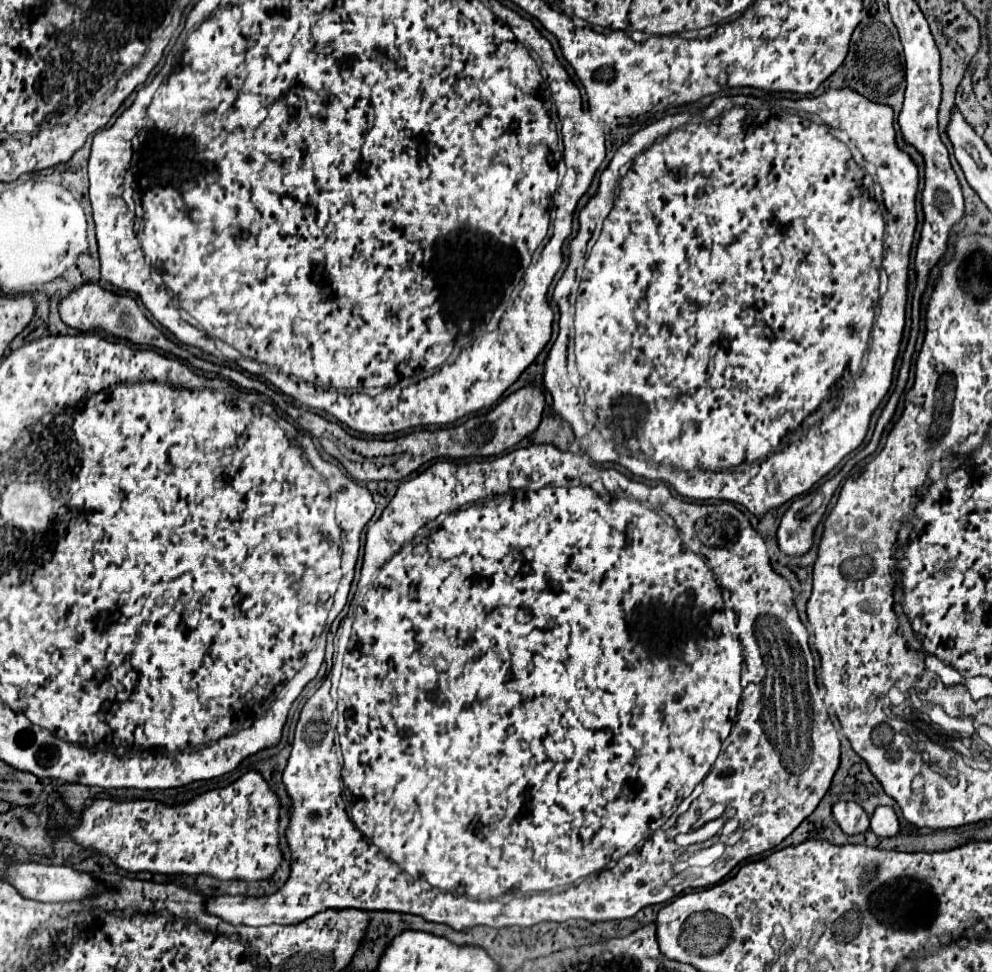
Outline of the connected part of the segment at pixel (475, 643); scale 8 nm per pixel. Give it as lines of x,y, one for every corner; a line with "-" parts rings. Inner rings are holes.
529,445
529,447
521,447
521,449
515,449
515,451
511,451
511,453
507,453
507,455
501,455
501,457
493,457
493,461
459,461
459,463
455,463
455,461
437,461
437,463
433,463
433,465
431,465
431,467
427,467
427,469
425,469
425,471
423,471
423,473
419,473
419,475
417,475
417,477
413,477
413,479
409,479
409,481
405,481
405,483
401,483
401,485
399,485
399,489
397,489
397,493
395,493
395,497
393,497
393,499
391,499
391,503
389,503
389,505
387,505
387,507
385,507
385,511
383,511
383,515
381,515
381,517
379,517
379,519
377,519
377,521
375,521
375,523
373,523
373,525
371,525
371,527
369,527
369,531
367,531
367,541
365,541
365,555
363,555
363,569
361,569
361,578
360,578
360,581
359,581
359,583
371,583
371,585
369,585
369,589
367,589
367,593
365,593
365,597
363,597
363,605
359,605
359,609
357,609
357,611
355,611
355,621
353,621
353,631
351,631
351,641
349,641
349,647
347,647
347,657
345,657
345,659
343,659
343,675
341,675
341,681
339,681
339,689
337,689
337,693
339,693
339,725
337,725
337,731
339,731
339,737
341,737
341,747
339,747
339,741
337,741
337,733
335,733
335,723
337,723
337,721
335,721
335,719
337,719
337,705
335,705
335,701
333,701
333,699
331,699
331,694
330,694
330,689
331,689
331,681
330,681
330,679
328,679
328,678
327,678
327,679
325,679
325,680
324,680
324,681
323,681
323,683
322,683
322,685
321,685
321,687
320,687
320,688
319,688
319,689
318,689
318,690
317,690
317,693
315,693
315,695
313,695
313,697
309,697
309,701
307,701
307,703
305,703
305,707
303,707
303,711
301,711
301,717
299,717
299,721
297,721
297,727
295,727
295,743
293,743
293,751
291,751
291,757
289,757
289,763
287,763
287,767
285,767
285,771
283,771
283,783
285,783
285,789
287,789
287,795
289,795
289,813
291,813
291,815
289,815
289,825
287,825
287,829
285,829
285,839
287,839
287,845
289,845
289,849
291,849
291,873
289,873
289,879
287,879
287,881
285,881
285,885
283,885
283,887
281,887
281,889
279,889
279,891
275,891
275,893
273,893
273,895
263,895
263,897
245,897
245,895
221,895
221,897
209,897
209,899
207,899
207,903
205,903
205,907
207,907
207,911
209,911
209,913
211,913
211,915
217,915
217,917
221,917
221,919
223,919
223,921
227,921
227,923
231,923
231,925
251,925
251,927
259,927
259,925
273,925
273,923
277,923
277,925
295,925
295,923
299,923
299,921
305,921
305,919
307,919
307,917
313,917
313,915
315,915
315,913
321,913
321,911
325,911
325,909
361,909
361,911
397,911
397,913
411,913
411,915
421,915
421,917
423,917
423,919
425,919
425,921
431,921
431,923
445,923
445,925
451,925
451,927
453,927
453,929
455,929
455,931
463,931
463,929
469,929
469,927
475,927
475,925
487,925
487,927
515,927
515,925
519,925
519,927
531,927
531,925
537,925
537,923
541,923
541,919
559,919
559,923
563,923
563,921
567,921
567,919
587,919
587,921
611,921
611,919
629,919
629,917
633,917
633,915
635,915
635,913
637,913
637,911
641,911
641,909
643,909
643,907
647,907
647,905
655,905
655,903
665,903
665,901
669,901
669,899
671,899
671,897
675,897
675,873
673,873
673,861
677,861
677,859
679,859
679,857
677,857
677,851
679,851
679,847
677,847
677,843
675,843
675,835
679,835
679,833
687,833
687,831
689,831
689,829
691,829
691,825
693,825
693,823
695,823
695,821
697,821
697,817
699,817
699,815
701,815
701,813
705,813
705,811
707,811
707,809
709,809
709,807
711,807
711,805
713,805
713,803
719,803
719,801
721,801
721,803
727,803
727,811
725,811
725,817
735,817
735,819
737,819
737,821
753,821
753,827
751,827
751,829
749,829
749,831
745,831
745,833
743,833
743,837
741,837
741,841
739,841
739,843
737,843
737,845
735,845
735,847
729,847
729,849
727,849
727,851
725,851
725,855
723,855
723,859
719,859
719,861
715,861
715,863
713,863
713,865
709,865
709,867
705,867
705,869
687,869
687,871
685,871
685,885
683,885
683,887
681,887
681,889
689,889
689,887
691,887
691,889
701,889
701,887
711,887
711,885
715,885
715,883
719,883
719,881
721,881
721,879
723,879
723,877
727,877
727,875
729,875
729,873
731,873
731,871
733,871
733,869
735,869
735,867
737,867
737,865
739,865
739,863
741,863
741,861
745,861
745,859
749,859
749,857
751,857
751,855
761,855
761,853
765,853
765,851
769,851
769,849
773,849
773,847
777,847
777,845
779,845
779,843
781,843
781,841
783,841
783,839
785,839
785,837
787,837
787,835
791,835
791,833
793,833
793,831
795,831
795,829
797,829
797,827
799,827
799,825
801,825
801,821
803,821
803,819
807,819
807,817
809,817
809,815
811,815
811,813
813,813
813,811
815,811
815,807
817,807
817,805
819,805
819,801
821,801
821,799
823,799
823,795
825,795
825,793
827,793
827,789
829,789
829,785
831,785
831,779
833,779
833,775
835,775
835,771
837,771
837,767
839,767
839,737
837,737
837,731
835,731
835,727
833,727
833,723
831,723
831,719
829,719
829,713
827,713
827,707
825,707
825,703
823,703
823,697
821,697
821,693
819,693
819,689
817,689
817,681
815,681
815,665
813,665
813,655
811,655
811,649
809,649
809,639
807,639
807,629
805,629
805,625
803,625
803,623
801,623
801,619
799,619
799,615
797,615
797,607
795,607
795,599
793,599
793,589
791,589
791,585
789,585
789,581
787,581
787,579
785,579
785,577
781,577
781,575
779,575
779,573
775,573
775,571
773,571
773,567
771,567
771,561
769,561
769,553
767,553
767,549
765,549
765,541
763,541
763,539
761,539
761,537
759,537
759,535
757,535
757,531
755,531
755,529
753,529
753,527
751,527
751,523
749,523
749,519
747,519
747,517
745,517
745,515
743,515
743,513
741,513
741,511
739,511
739,509
737,509
737,507
735,507
735,505
733,505
733,503
719,503
719,505
697,505
697,503
691,503
691,502
695,502
695,501
699,501
699,500
692,500
692,499
687,499
687,497
681,497
681,495
679,495
679,494
678,494
678,493
677,493
677,491
675,491
675,489
673,489
673,487
671,487
671,485
669,485
669,484
668,484
668,483
665,483
665,482
664,482
664,481
657,481
657,479
645,479
645,478
641,478
641,477
636,477
636,476
634,476
634,475
633,475
633,474
632,474
632,473
631,473
631,472
630,472
630,478
629,478
629,477
628,477
628,476
627,476
627,475
625,475
625,474
624,474
624,473
622,473
622,472
621,472
621,471
619,471
619,470
618,470
618,469
617,469
617,468
616,468
616,467
617,467
617,465
619,465
619,464
617,464
617,463
616,463
616,464
615,464
615,463
614,463
614,464
613,464
613,463
605,463
605,464
603,464
603,465
598,465
598,466
599,466
599,467
600,467
600,469
597,469
597,467
594,467
594,463
591,463
591,461
589,461
589,459
587,459
587,457
585,457
585,455
573,455
573,453
569,453
569,451
561,451
561,449
557,449
557,447
555,447
555,445
-
741,675
743,675
743,677
745,677
745,683
747,683
747,685
745,685
745,687
743,687
743,685
741,685
-
767,677
775,677
775,693
773,693
773,703
775,703
775,745
777,745
777,751
779,751
779,755
781,755
781,757
779,757
779,755
777,755
777,751
775,751
775,747
773,747
773,745
771,745
771,743
769,743
769,739
767,739
767,735
765,735
765,731
763,731
763,725
761,725
761,711
763,711
763,701
761,701
761,699
763,699
763,689
765,689
765,681
767,681
-
783,697
793,697
793,701
795,701
795,703
799,703
799,707
801,707
801,717
803,717
803,719
807,719
807,725
799,725
799,723
785,723
785,721
783,721
-
723,723
725,723
725,725
729,725
729,723
731,723
731,731
729,731
729,735
727,735
727,737
725,737
725,739
721,739
721,725
723,725
-
805,729
807,729
807,743
805,743
805,741
803,741
803,747
801,747
801,733
803,733
803,731
805,731
-
783,731
787,731
787,737
791,737
791,739
793,739
793,737
795,737
795,733
797,733
797,737
799,737
799,745
795,745
795,747
791,747
791,745
787,745
787,751
785,751
785,749
783,749
783,741
785,741
785,735
783,735
-
705,775
707,775
707,777
709,777
709,779
707,779
707,785
705,785
705,791
703,791
703,795
701,795
701,797
699,797
699,801
697,801
697,803
693,803
693,805
691,805
691,803
692,803
692,802
693,802
693,800
694,800
694,799
696,799
696,798
697,798
697,797
698,797
698,796
699,796
699,792
692,792
692,793
691,793
691,791
693,791
693,789
695,789
695,787
697,787
697,785
699,785
699,783
701,783
701,781
703,781
703,777
705,777
-
341,777
343,777
343,783
345,783
345,791
343,791
343,793
345,793
345,799
347,799
347,801
349,801
349,805
351,805
351,817
349,817
349,815
347,815
347,809
345,809
345,801
343,801
343,795
341,795
-
671,815
672,815
672,816
673,816
673,817
672,817
672,818
671,818
671,819
672,819
672,820
675,820
675,818
677,818
677,817
678,817
678,816
679,816
679,819
677,819
677,825
675,825
675,827
673,827
673,826
672,826
672,825
674,825
674,824
668,824
668,819
669,819
669,817
671,817
-
573,881
577,881
577,883
575,883
575,885
573,885
573,887
567,887
567,889
565,889
565,891
561,891
561,893
545,893
545,897
537,897
537,896
539,896
539,895
540,895
540,894
541,894
541,893
543,893
543,891
551,891
551,889
555,889
555,887
563,887
563,885
571,885
571,883
573,883

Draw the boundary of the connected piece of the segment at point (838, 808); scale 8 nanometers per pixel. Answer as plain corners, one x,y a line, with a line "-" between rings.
837,801
833,805
833,817
847,835
865,833
869,829
867,813
853,801

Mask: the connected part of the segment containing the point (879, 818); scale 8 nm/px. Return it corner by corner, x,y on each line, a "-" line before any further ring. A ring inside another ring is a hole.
877,807
871,815
871,831
879,837
893,837
899,833
899,821
893,807

